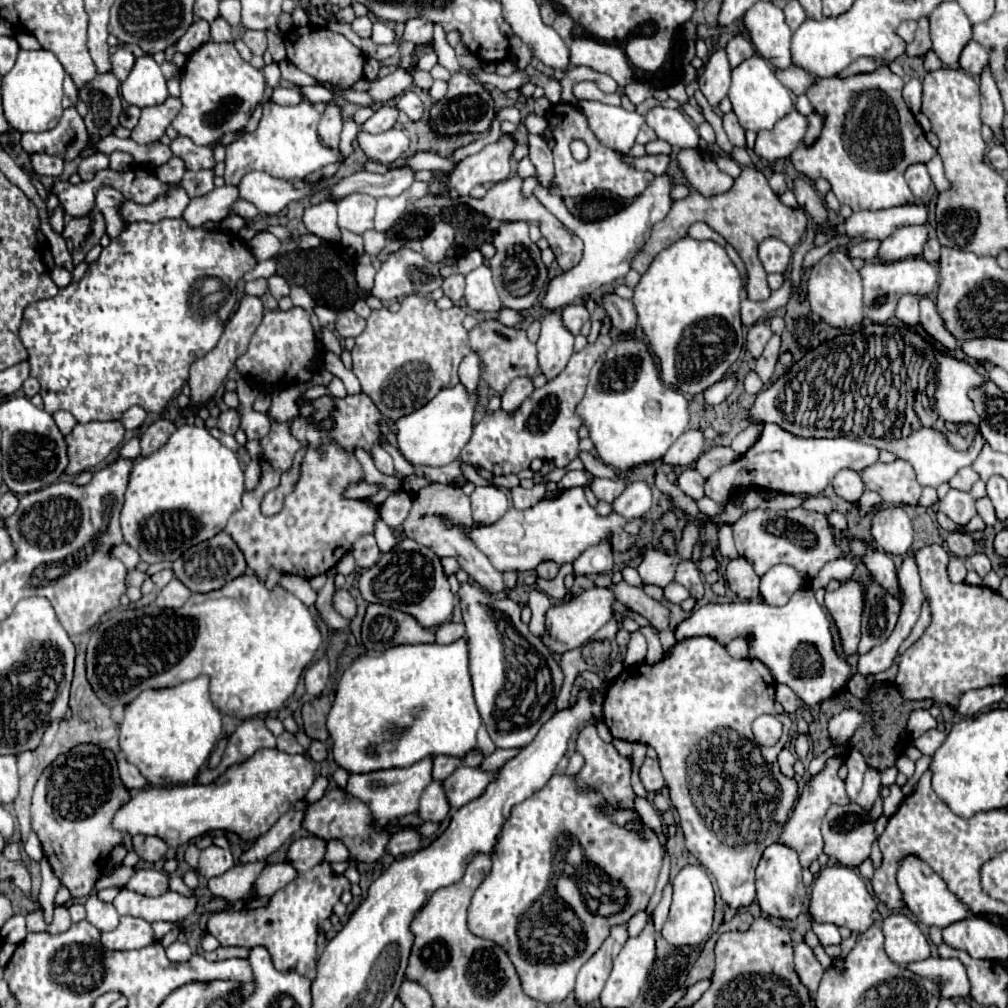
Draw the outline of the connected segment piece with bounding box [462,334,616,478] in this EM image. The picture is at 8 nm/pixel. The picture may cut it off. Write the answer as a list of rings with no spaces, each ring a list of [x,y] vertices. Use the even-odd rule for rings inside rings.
[[[598,336],[594,344],[586,344],[584,350],[572,354],[568,366],[552,380],[548,380],[542,388],[536,388],[532,396],[528,396],[514,412],[496,410],[494,414],[486,414],[476,426],[470,442],[462,450],[462,460],[470,466],[484,468],[488,472],[500,474],[518,474],[526,470],[534,458],[552,462],[556,468],[566,468],[574,458],[584,462],[586,472],[600,478],[616,478],[616,470],[598,462],[588,452],[580,450],[578,428],[582,426],[582,418],[576,414],[576,404],[582,400],[588,372],[598,360],[600,352],[606,352],[612,344],[612,336]],[[544,428],[544,430],[542,430]]]

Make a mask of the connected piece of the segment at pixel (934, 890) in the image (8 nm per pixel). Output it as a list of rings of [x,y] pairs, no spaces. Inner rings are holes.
[[[910,854],[908,858],[902,858],[898,872],[896,872],[896,880],[902,892],[902,900],[908,906],[908,910],[916,916],[918,922],[926,924],[926,926],[938,926],[938,928],[946,928],[952,922],[964,920],[968,918],[972,912],[946,888],[944,880],[920,858],[916,858],[914,854]]]

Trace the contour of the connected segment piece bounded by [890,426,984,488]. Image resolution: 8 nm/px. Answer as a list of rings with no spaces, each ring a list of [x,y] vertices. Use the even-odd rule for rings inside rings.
[[[922,426],[916,432],[912,432],[908,438],[902,438],[900,444],[902,444],[900,450],[890,450],[890,452],[894,452],[898,458],[902,458],[902,460],[906,460],[906,462],[910,462],[914,466],[918,482],[922,486],[934,486],[934,488],[938,488],[942,482],[948,482],[960,468],[970,466],[974,462],[974,458],[982,450],[984,438],[980,436],[980,432],[976,432],[972,446],[968,450],[960,452],[960,450],[954,450],[948,444],[948,440],[946,440],[946,436],[942,432],[938,432],[938,430],[934,430],[931,427]]]

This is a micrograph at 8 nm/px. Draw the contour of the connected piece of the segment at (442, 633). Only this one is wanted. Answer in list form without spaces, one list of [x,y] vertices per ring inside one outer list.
[[[446,622],[446,624],[436,628],[436,644],[452,644],[454,640],[458,640],[462,636],[464,636],[464,626],[462,624]]]

